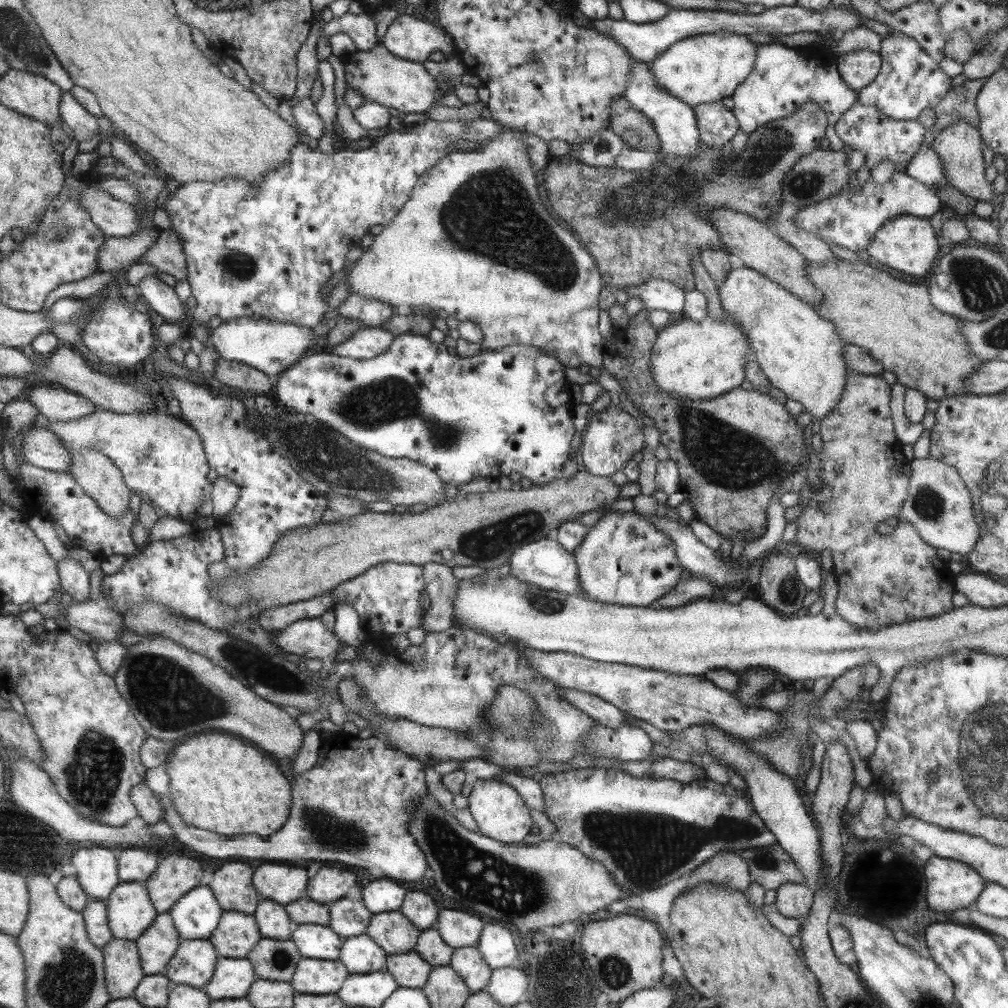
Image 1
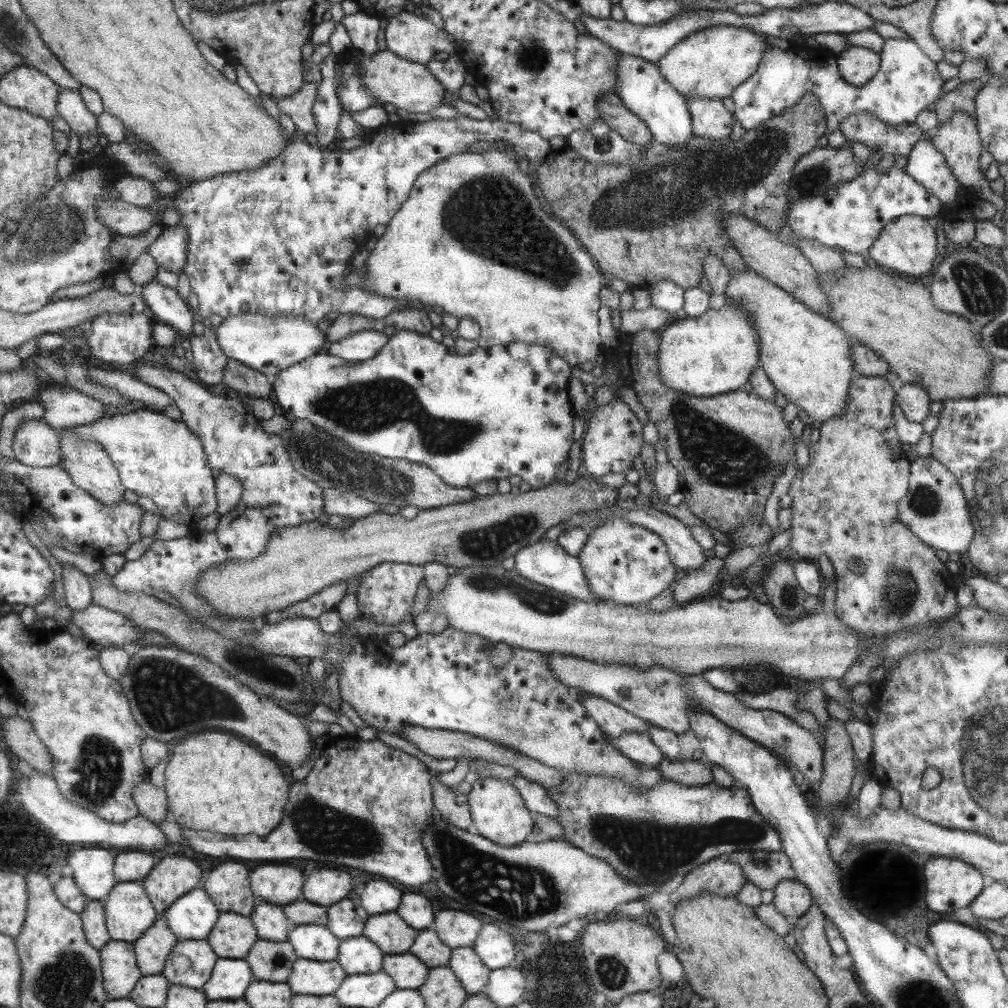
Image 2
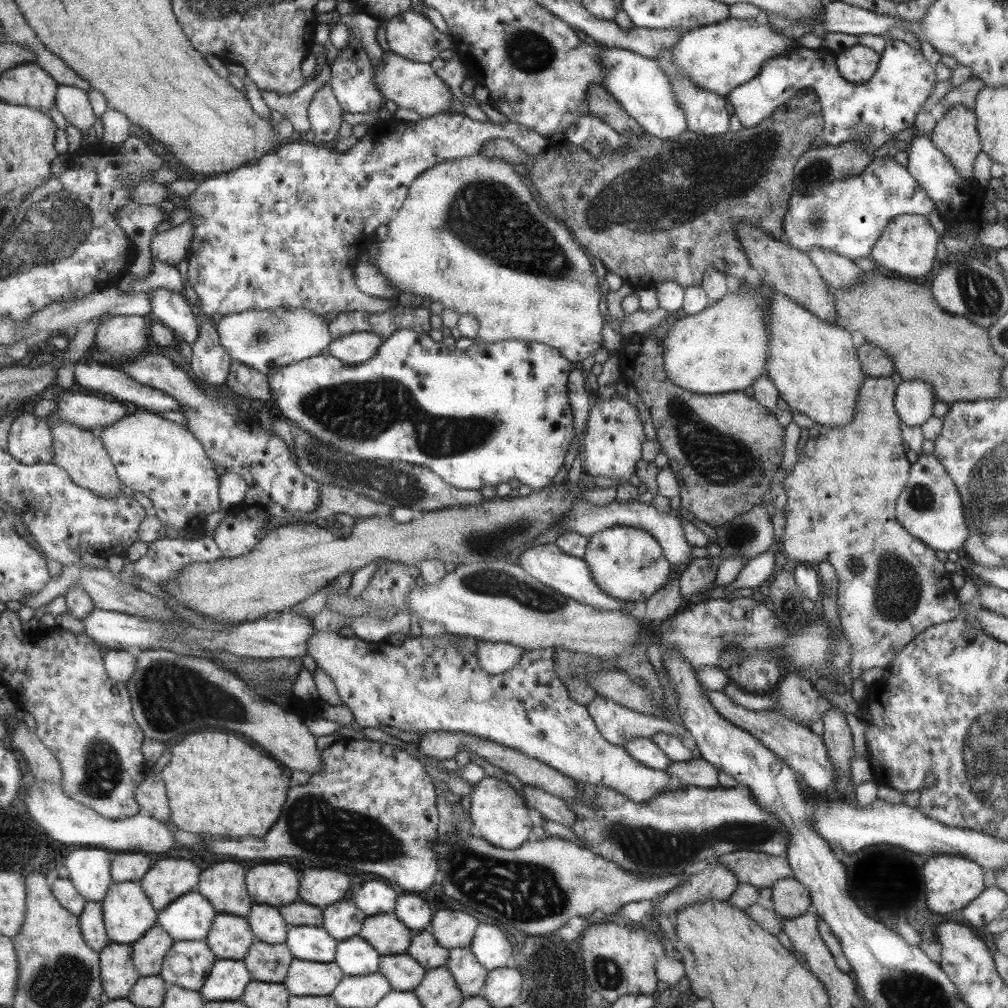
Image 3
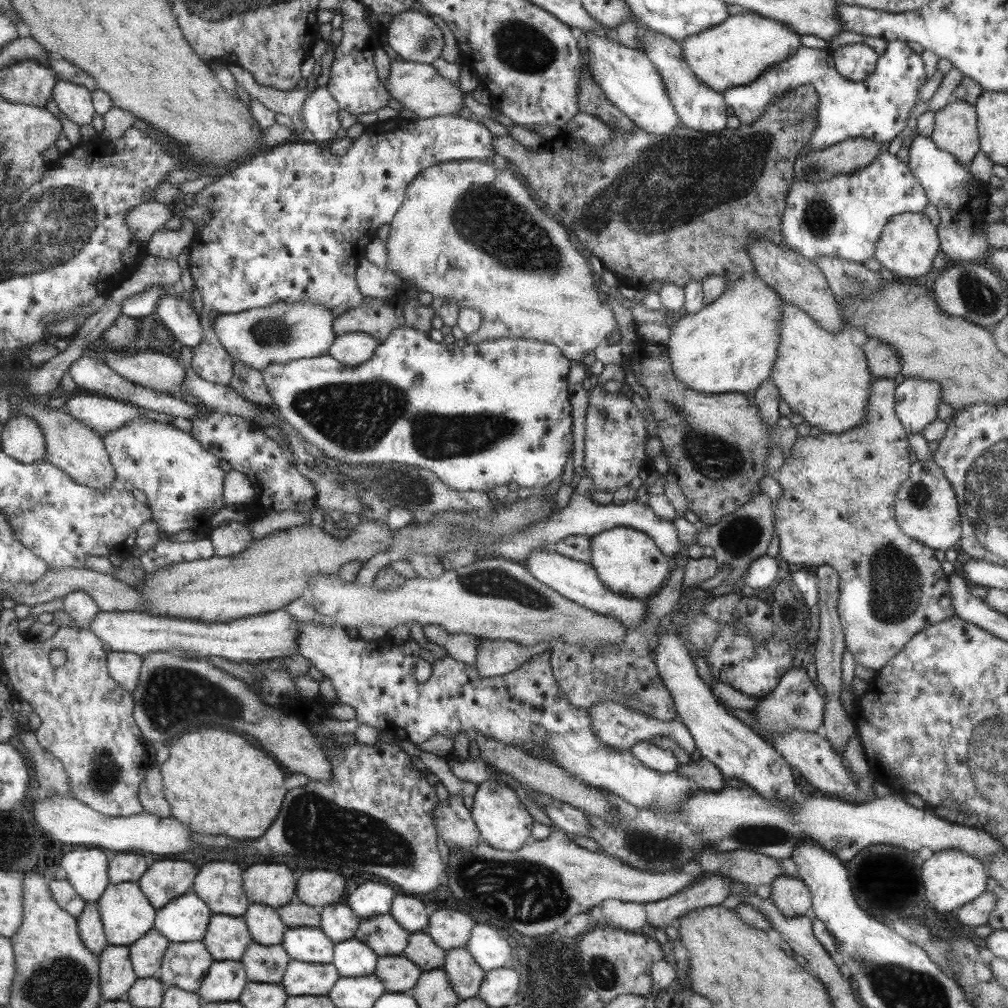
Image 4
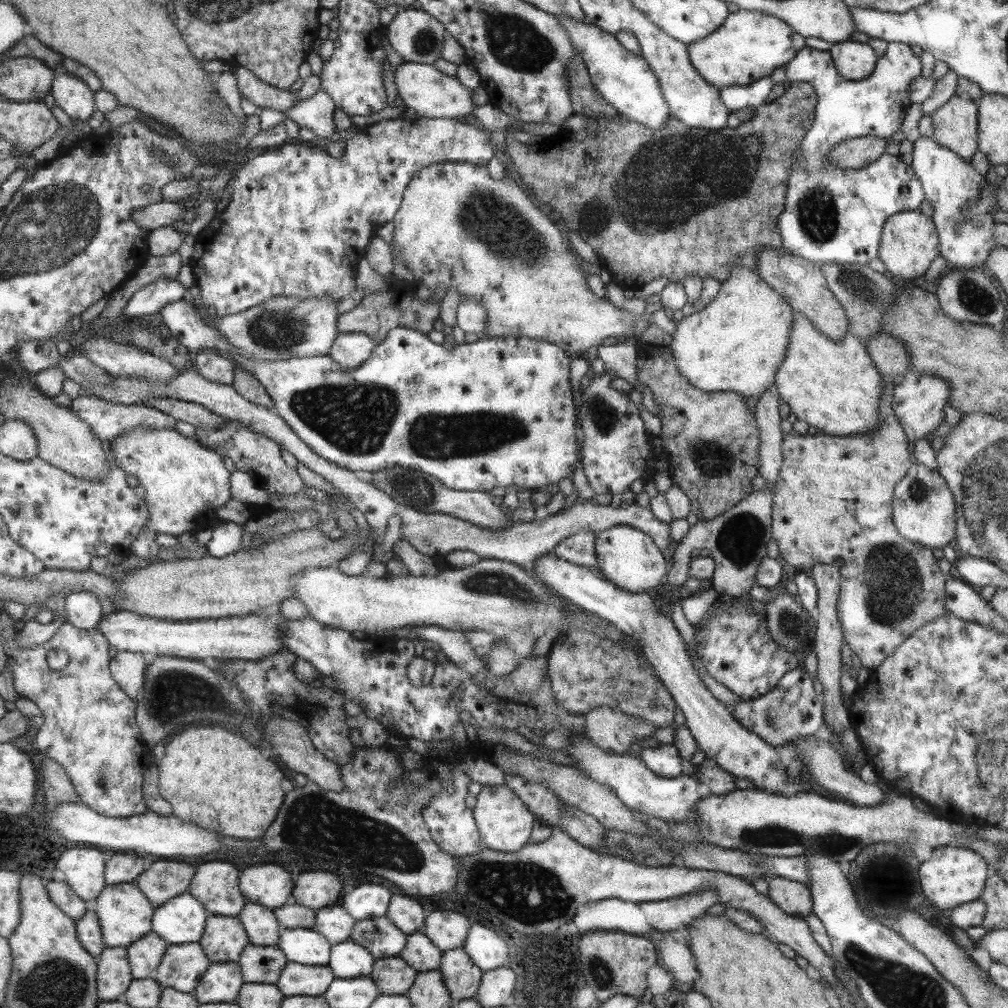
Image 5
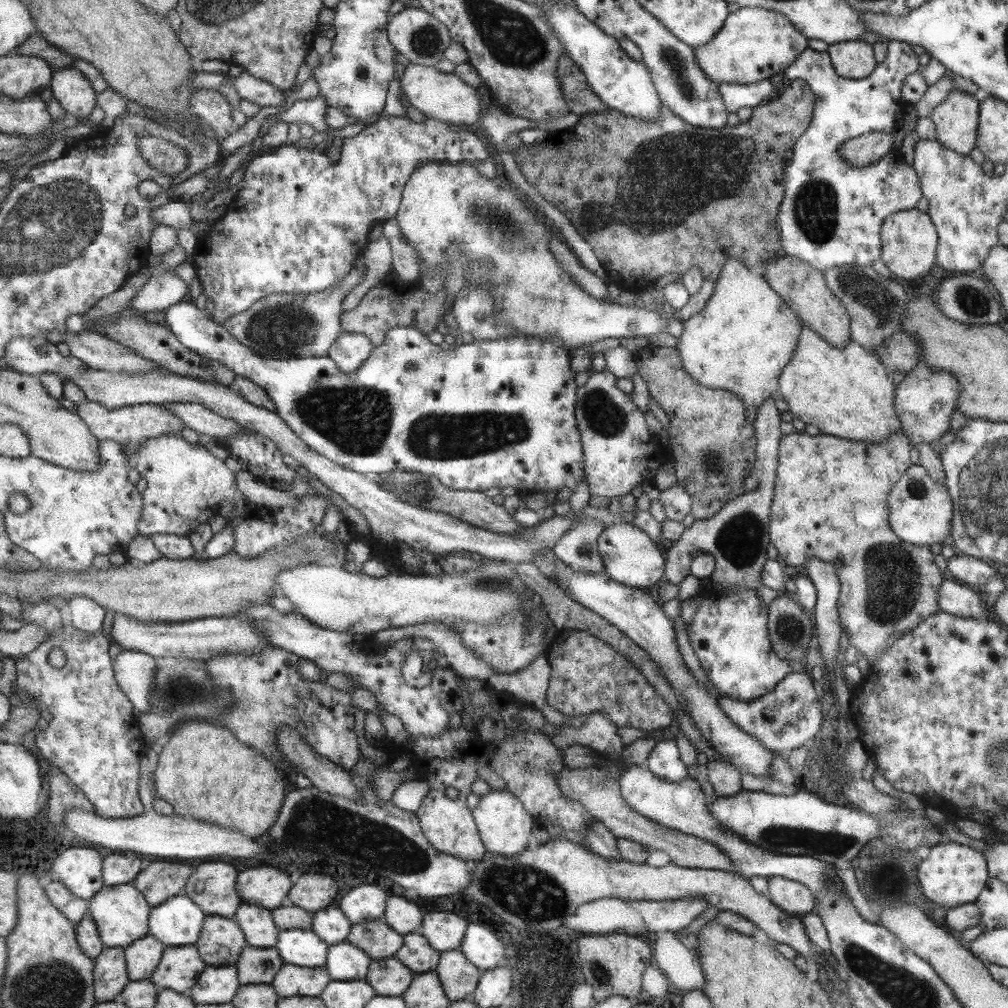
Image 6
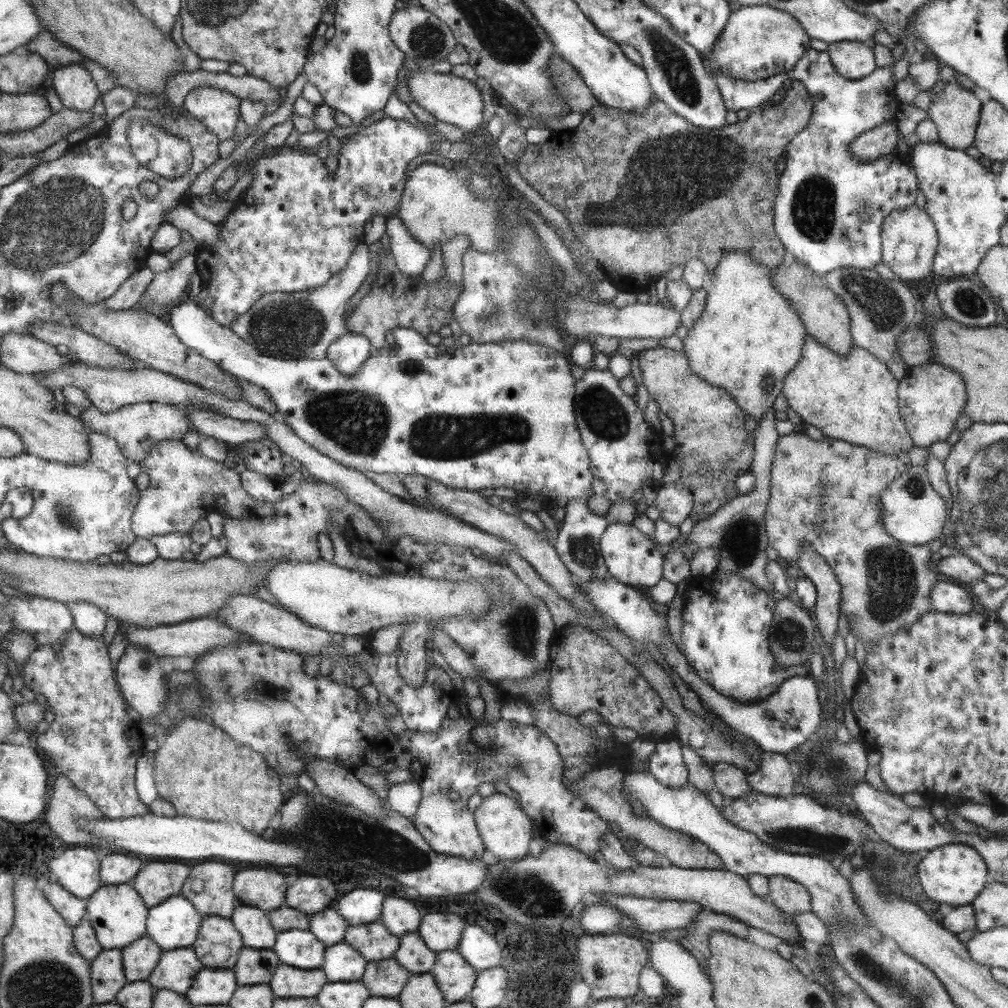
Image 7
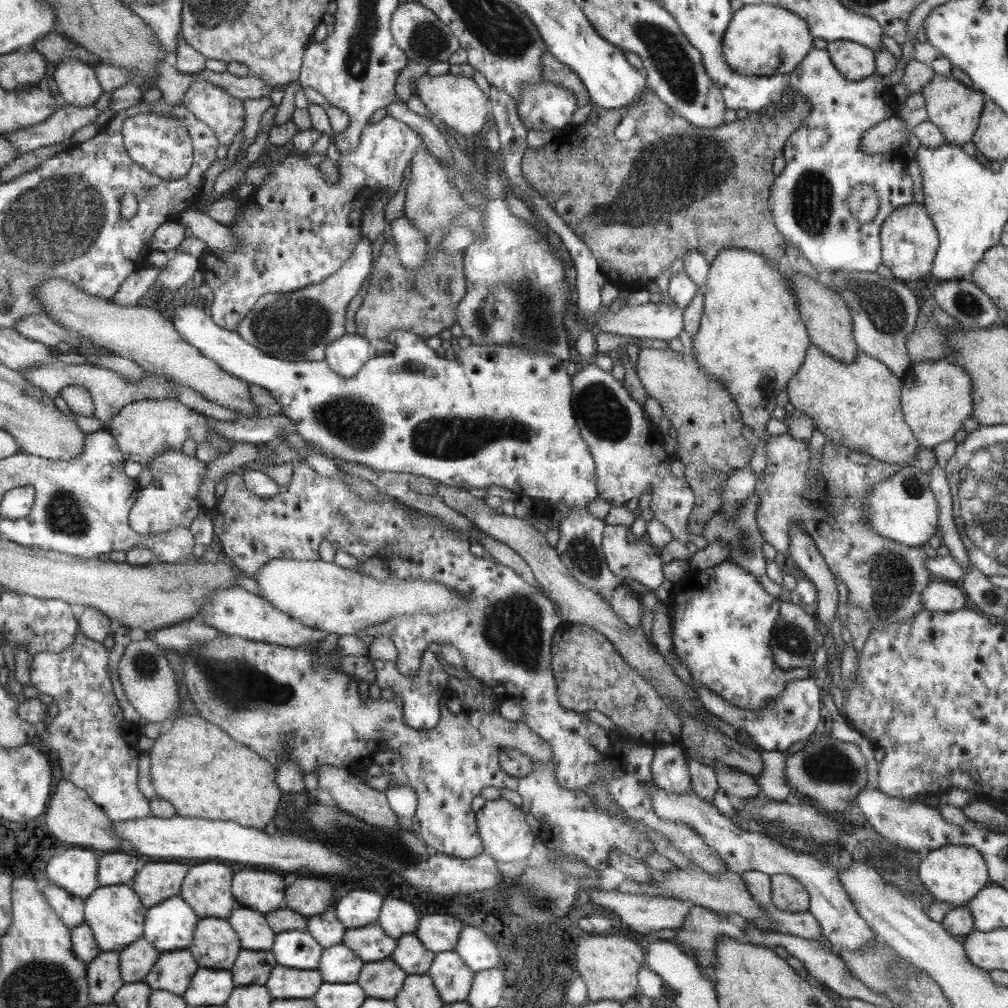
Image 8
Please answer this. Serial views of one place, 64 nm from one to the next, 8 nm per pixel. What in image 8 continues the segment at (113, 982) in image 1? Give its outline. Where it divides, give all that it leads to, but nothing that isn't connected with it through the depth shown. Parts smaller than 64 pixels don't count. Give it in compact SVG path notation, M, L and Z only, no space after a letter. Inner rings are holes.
M103 951L98 959L89 963L89 966L94 1004L113 1004L117 1000L118 992L127 983L122 974L122 956L120 952Z

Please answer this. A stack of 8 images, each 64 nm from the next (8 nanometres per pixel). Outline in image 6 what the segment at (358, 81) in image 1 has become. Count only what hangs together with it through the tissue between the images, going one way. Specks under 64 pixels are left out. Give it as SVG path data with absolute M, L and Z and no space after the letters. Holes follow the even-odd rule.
M408 64L401 78L400 90L406 94L410 104L423 112L428 119L452 122L456 126L468 128L480 119L480 99L477 88L470 86L454 73L438 70L436 66Z

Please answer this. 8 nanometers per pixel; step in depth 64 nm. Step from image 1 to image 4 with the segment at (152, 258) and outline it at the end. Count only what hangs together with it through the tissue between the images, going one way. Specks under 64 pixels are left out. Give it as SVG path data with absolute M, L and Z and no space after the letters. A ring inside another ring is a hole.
M184 220L178 230L164 228L152 236L146 252L158 258L176 259L184 249L189 249L194 244L196 232L191 220Z

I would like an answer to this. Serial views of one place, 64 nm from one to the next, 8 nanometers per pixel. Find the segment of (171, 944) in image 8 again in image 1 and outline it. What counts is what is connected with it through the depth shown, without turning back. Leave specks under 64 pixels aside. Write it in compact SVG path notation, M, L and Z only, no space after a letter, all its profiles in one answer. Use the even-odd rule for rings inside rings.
M203 884L186 893L167 913L173 916L182 940L206 940L221 924L224 908L212 888Z

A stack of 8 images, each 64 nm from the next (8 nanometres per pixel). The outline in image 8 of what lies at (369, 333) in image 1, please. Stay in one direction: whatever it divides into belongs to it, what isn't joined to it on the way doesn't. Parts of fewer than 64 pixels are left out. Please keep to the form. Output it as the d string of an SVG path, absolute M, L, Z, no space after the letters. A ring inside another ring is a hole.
M347 333L328 346L325 361L342 378L352 378L370 358L377 355L369 339L362 335Z

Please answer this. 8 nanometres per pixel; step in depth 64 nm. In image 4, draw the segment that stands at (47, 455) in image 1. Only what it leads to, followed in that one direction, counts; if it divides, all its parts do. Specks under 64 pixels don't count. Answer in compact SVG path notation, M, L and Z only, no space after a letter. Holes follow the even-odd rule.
M20 414L12 417L3 431L3 450L13 458L34 464L46 460L48 438L44 426L36 422L34 416Z

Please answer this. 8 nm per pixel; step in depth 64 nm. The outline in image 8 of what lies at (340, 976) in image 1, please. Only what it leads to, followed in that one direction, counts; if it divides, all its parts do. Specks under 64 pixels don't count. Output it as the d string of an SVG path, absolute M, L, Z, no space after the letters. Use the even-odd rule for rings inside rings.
M276 965L265 986L270 986L274 999L290 1000L312 999L322 984L325 978L318 969L298 970Z

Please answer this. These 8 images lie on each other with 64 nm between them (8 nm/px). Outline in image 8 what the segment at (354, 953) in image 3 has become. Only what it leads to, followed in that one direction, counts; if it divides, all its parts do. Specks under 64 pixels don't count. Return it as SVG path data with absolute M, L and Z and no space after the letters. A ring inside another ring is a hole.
M340 943L336 946L325 948L324 958L318 965L318 970L325 978L325 982L330 984L356 983L360 980L362 968L365 960L350 950L350 947Z

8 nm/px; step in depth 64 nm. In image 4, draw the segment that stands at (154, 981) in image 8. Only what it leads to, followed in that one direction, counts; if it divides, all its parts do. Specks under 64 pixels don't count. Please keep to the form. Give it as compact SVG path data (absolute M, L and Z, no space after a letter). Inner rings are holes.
M203 941L170 944L157 977L168 987L197 992L212 968L214 958Z

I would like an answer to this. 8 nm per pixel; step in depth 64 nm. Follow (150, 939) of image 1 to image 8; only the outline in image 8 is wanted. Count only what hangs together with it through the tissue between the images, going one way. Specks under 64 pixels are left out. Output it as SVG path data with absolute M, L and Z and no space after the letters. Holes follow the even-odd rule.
M148 939L134 941L121 953L122 974L127 983L144 982L146 976L153 972L160 955L157 947L150 943Z

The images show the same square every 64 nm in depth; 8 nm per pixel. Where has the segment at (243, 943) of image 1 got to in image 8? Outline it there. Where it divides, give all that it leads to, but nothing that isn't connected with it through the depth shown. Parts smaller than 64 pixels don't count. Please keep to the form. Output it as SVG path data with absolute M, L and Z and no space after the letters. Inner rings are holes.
M201 918L189 950L200 968L232 970L241 949L241 937L227 919Z

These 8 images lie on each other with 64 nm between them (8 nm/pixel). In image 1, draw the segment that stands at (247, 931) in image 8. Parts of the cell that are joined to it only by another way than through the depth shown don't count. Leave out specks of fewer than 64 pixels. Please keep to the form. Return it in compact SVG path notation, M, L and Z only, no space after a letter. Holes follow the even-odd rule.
M264 899L262 904L257 906L257 912L253 915L257 919L261 934L266 939L291 940L293 929L296 928L297 924L290 918L286 906Z

